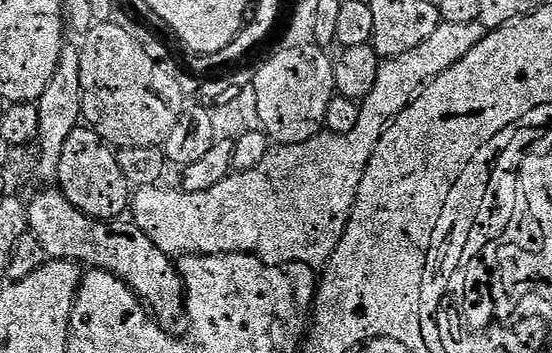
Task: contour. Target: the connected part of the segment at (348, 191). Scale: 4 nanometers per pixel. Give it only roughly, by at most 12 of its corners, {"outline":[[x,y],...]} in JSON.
{"outline":[[441,22],[381,61],[354,132],[269,149],[206,192],[141,186],[170,256],[327,266],[378,140],[484,39]]}

